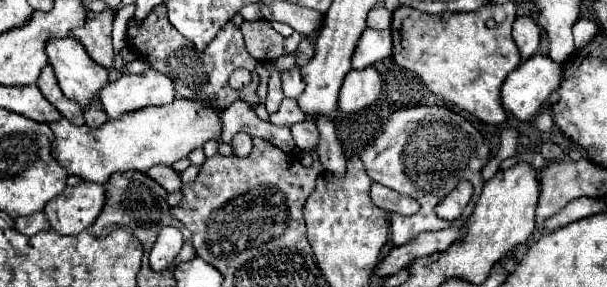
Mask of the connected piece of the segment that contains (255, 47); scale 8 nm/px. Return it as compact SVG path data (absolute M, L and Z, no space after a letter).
M244 21L240 29L244 33L246 49L254 59L270 63L284 53L284 37L276 33L268 21Z

